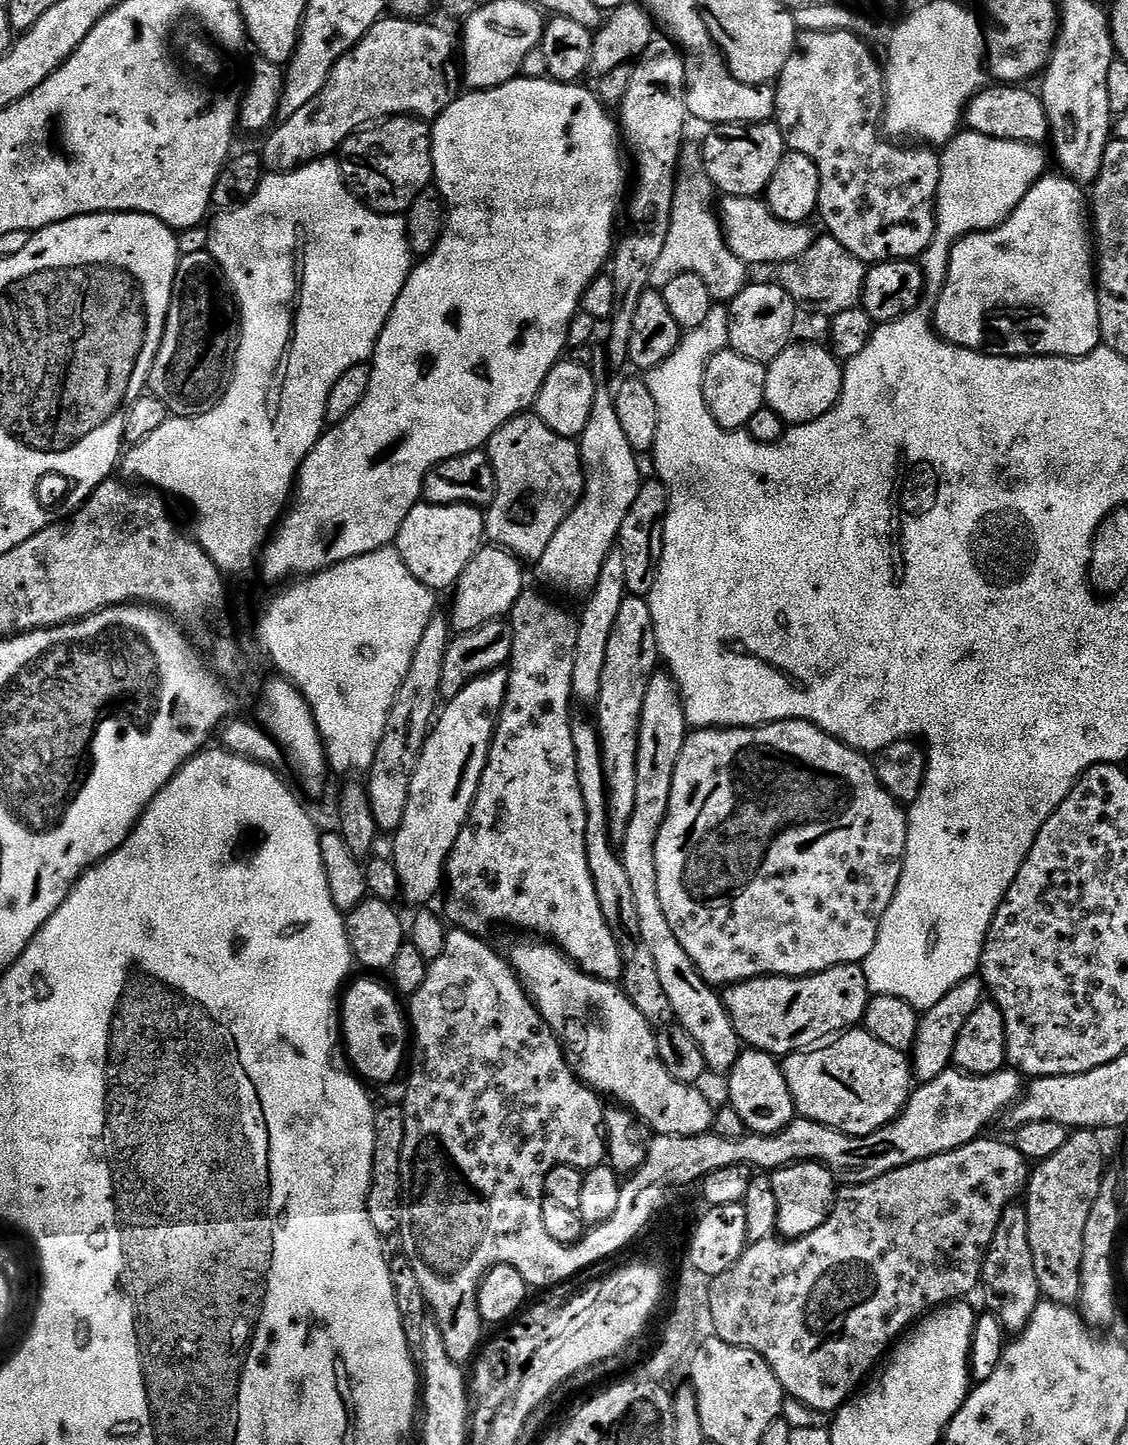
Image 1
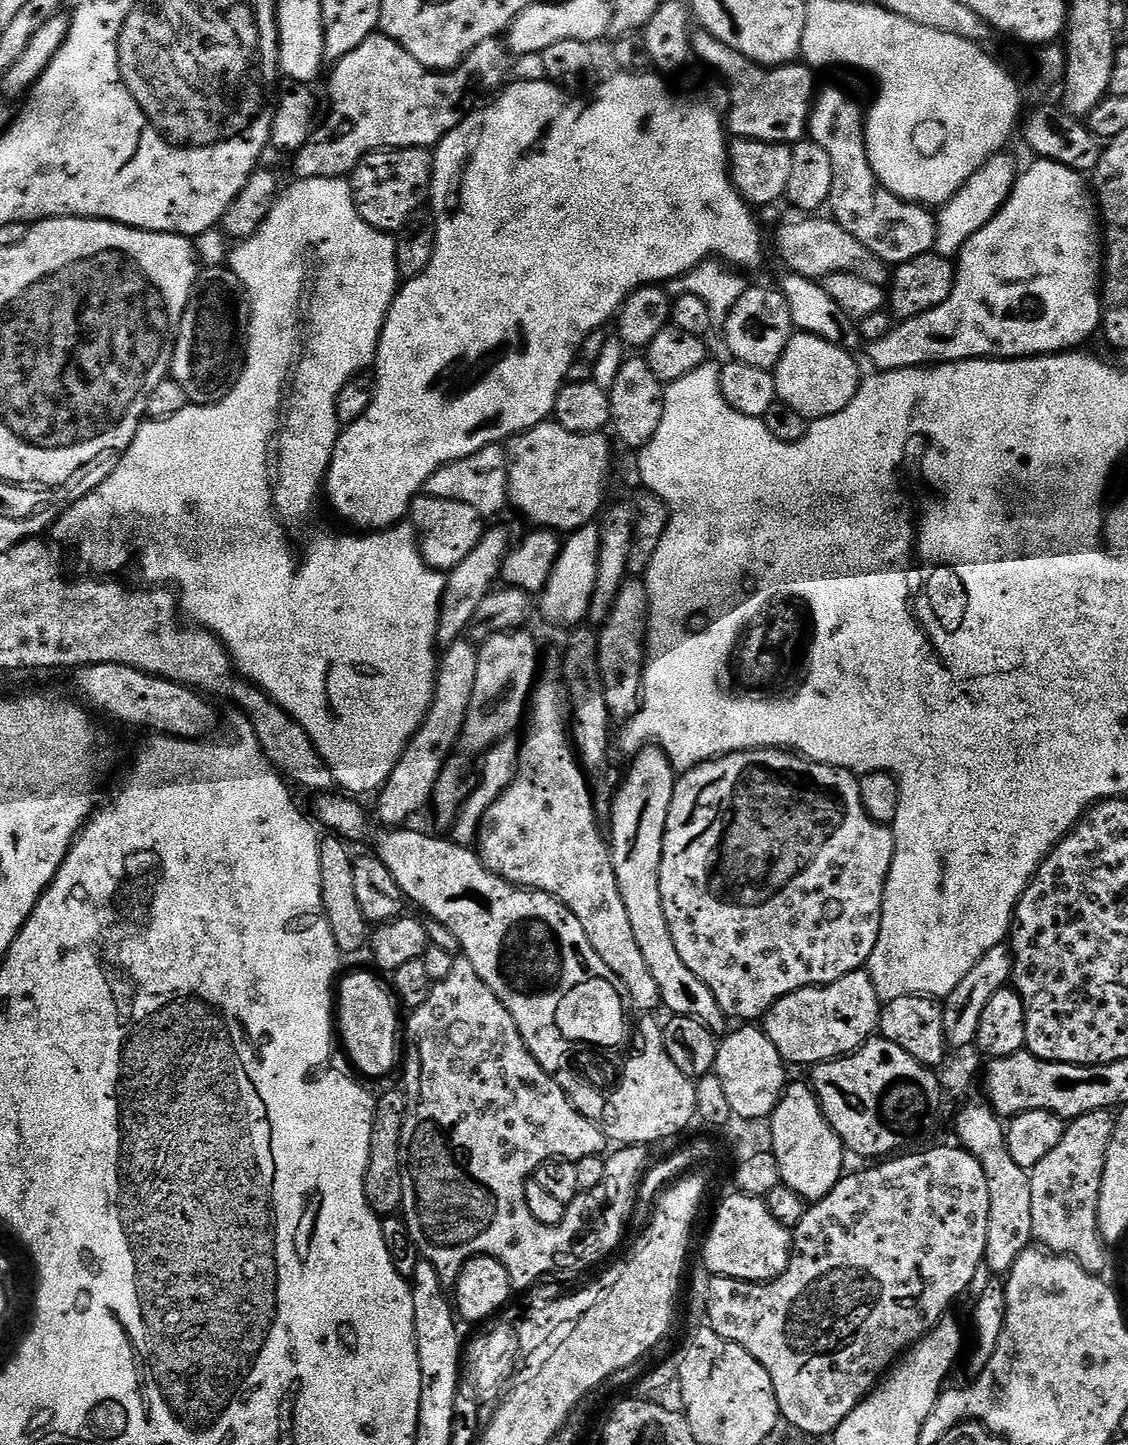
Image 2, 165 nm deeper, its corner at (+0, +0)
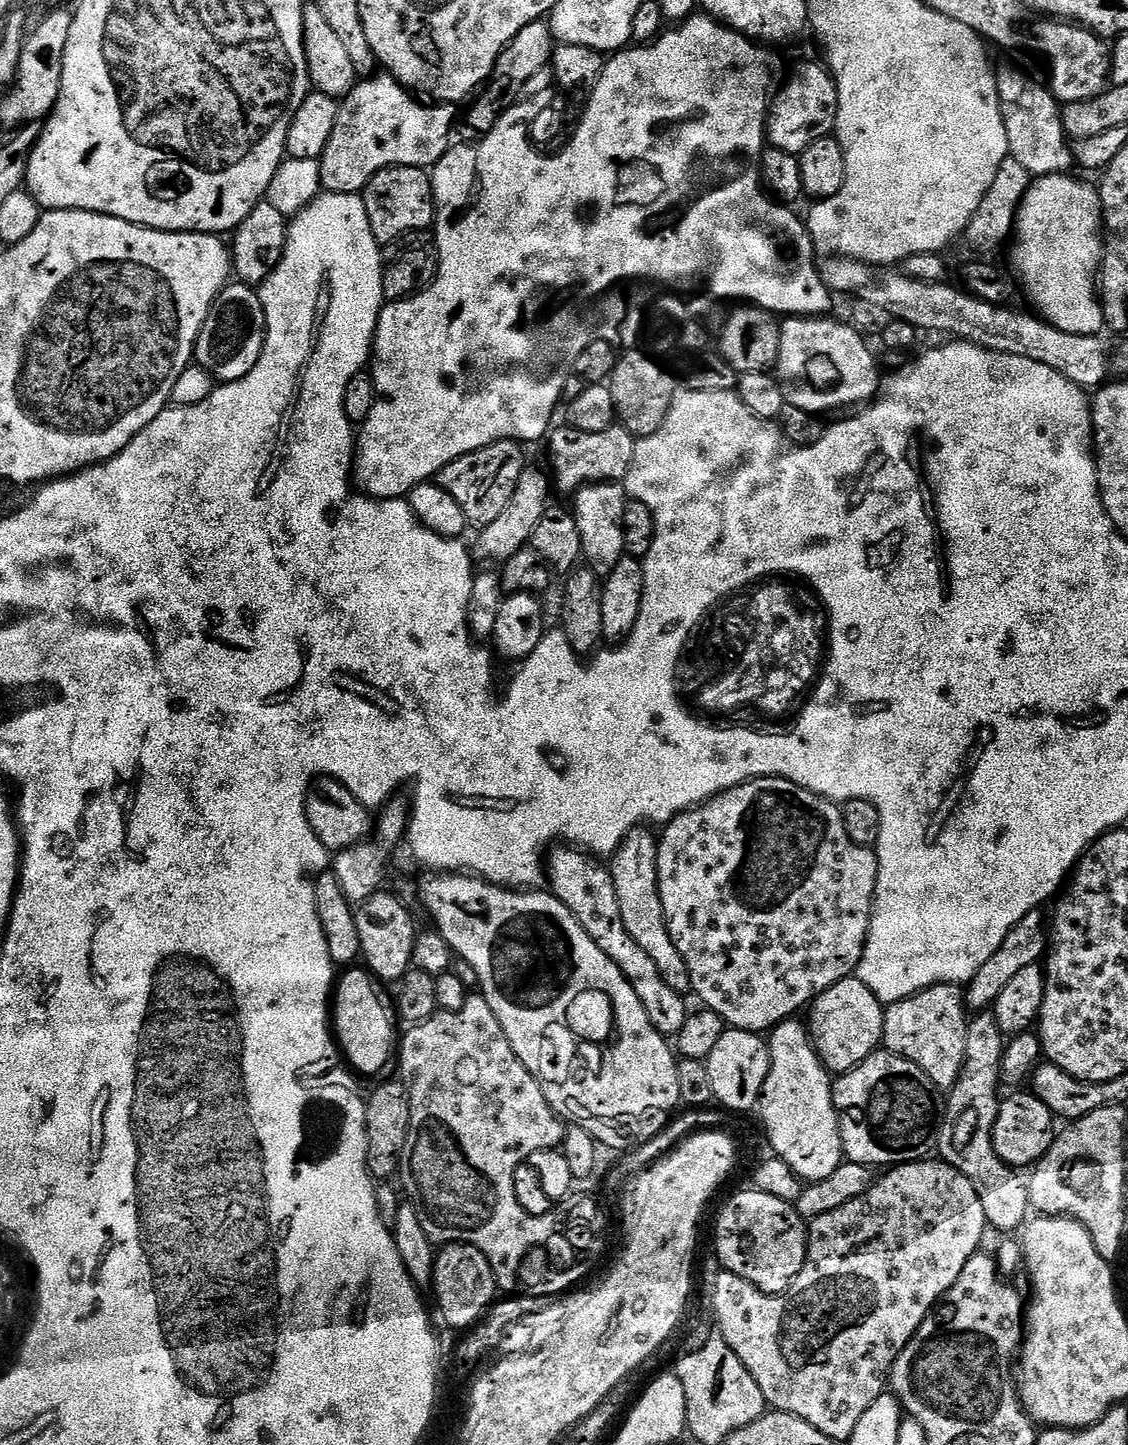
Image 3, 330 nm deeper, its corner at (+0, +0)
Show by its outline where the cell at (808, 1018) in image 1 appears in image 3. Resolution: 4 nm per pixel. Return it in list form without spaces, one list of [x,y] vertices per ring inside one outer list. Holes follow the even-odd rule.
[[[858,978],[838,982],[812,1001],[806,1023],[812,1046],[829,1073],[854,1070],[871,1052],[881,1047],[884,1038],[884,1010],[885,1005]]]

